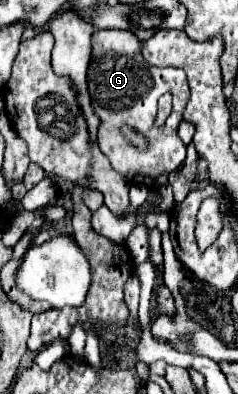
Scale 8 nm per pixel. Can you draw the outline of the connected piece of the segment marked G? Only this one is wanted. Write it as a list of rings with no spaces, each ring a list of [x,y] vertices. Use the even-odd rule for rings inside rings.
[[[96,30],[92,34],[92,58],[90,58],[86,78],[88,78],[88,94],[90,94],[90,100],[92,100],[92,110],[100,118],[100,126],[98,126],[98,146],[100,146],[100,150],[108,156],[112,168],[118,174],[122,174],[122,178],[126,178],[130,184],[144,184],[146,188],[156,190],[156,188],[160,188],[162,184],[168,182],[168,174],[174,172],[186,158],[186,146],[178,138],[178,124],[182,120],[182,108],[186,106],[186,102],[190,98],[190,88],[188,88],[186,74],[182,70],[172,68],[172,66],[158,68],[158,66],[146,64],[146,60],[140,54],[140,46],[142,46],[142,42],[136,36],[132,36],[132,32],[126,32],[126,30]],[[166,92],[172,94],[172,112],[166,118],[164,126],[156,126],[156,102]],[[122,126],[130,126],[130,128],[138,130],[140,134],[144,134],[144,138],[148,140],[148,148],[140,150],[138,146],[130,144],[122,134]]]

